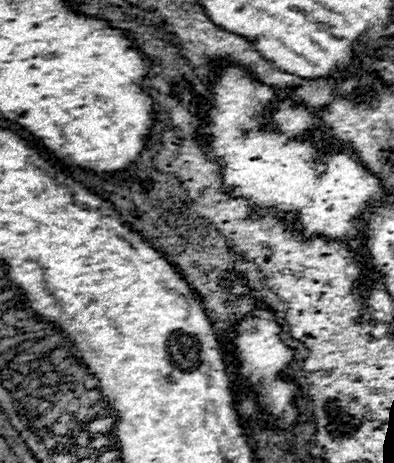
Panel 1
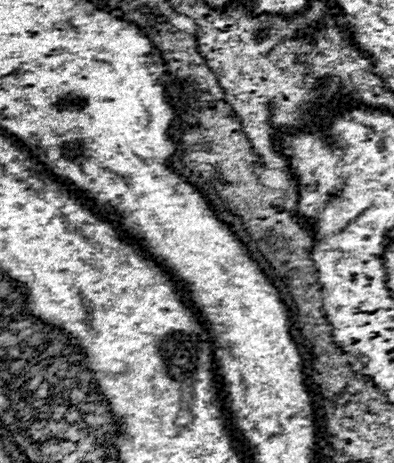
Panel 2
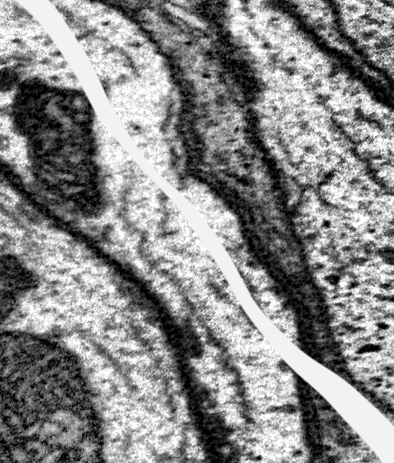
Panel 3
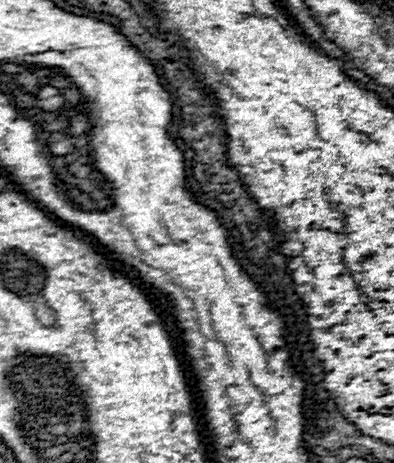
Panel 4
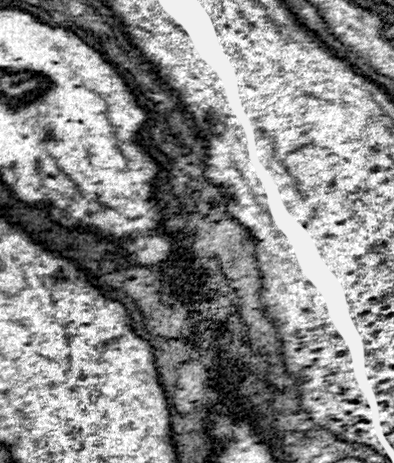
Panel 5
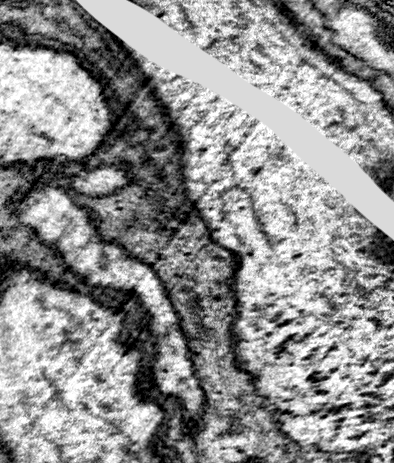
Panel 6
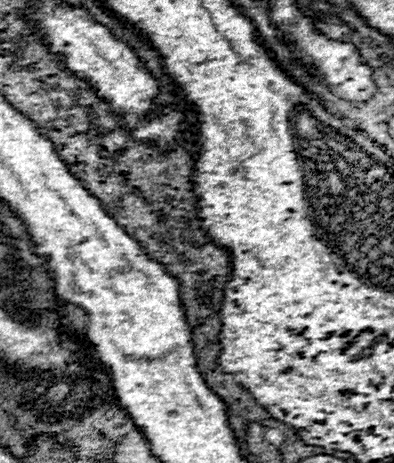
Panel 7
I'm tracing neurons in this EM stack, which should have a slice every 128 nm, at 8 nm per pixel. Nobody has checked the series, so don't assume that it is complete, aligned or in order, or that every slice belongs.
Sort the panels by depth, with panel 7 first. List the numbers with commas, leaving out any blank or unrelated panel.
7, 6, 5, 4, 3, 2, 1

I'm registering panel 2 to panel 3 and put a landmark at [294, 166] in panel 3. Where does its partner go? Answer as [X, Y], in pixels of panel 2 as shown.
[288, 171]

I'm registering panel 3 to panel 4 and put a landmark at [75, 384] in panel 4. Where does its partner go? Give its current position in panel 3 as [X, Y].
[69, 390]

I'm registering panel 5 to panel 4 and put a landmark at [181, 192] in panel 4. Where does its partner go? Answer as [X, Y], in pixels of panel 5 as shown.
[173, 196]

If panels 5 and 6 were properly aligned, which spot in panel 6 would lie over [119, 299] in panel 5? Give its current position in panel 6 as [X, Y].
[128, 296]

